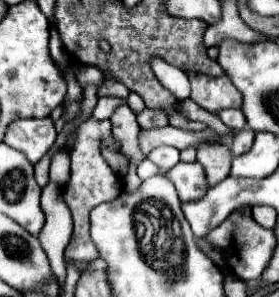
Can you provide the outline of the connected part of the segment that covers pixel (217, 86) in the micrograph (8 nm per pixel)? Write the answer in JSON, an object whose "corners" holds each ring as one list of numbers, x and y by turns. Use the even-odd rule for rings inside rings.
{"corners":[[188,73,188,77,192,83,190,99,194,99,202,109,210,113,220,113,222,109,242,105,242,95,238,93,238,89,234,89,232,81,226,75,210,77,204,73]]}

